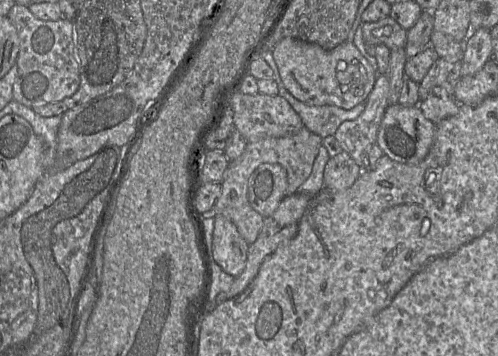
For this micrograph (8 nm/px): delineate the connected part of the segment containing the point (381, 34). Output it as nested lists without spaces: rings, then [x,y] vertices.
[[[391,17],[363,23],[362,34],[366,43],[384,44],[390,49],[405,48],[407,43],[407,31]]]

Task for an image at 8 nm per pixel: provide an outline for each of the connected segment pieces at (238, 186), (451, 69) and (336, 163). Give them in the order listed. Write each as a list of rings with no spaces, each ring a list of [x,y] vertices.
[[[305,126],[284,137],[263,137],[259,140],[247,140],[242,155],[230,161],[224,172],[221,183],[222,193],[217,199],[212,213],[214,215],[221,214],[231,220],[245,241],[249,245],[254,243],[263,226],[264,218],[251,207],[248,201],[248,181],[252,173],[263,163],[280,164],[287,172],[287,196],[293,195],[310,176],[322,143],[323,138]]]
[[[437,57],[419,84],[419,101],[425,100],[435,86],[445,88],[452,95],[454,86],[461,77],[461,67],[462,61],[449,62]]]
[[[342,151],[328,160],[324,169],[324,186],[345,190],[354,184],[362,170],[347,152]]]

